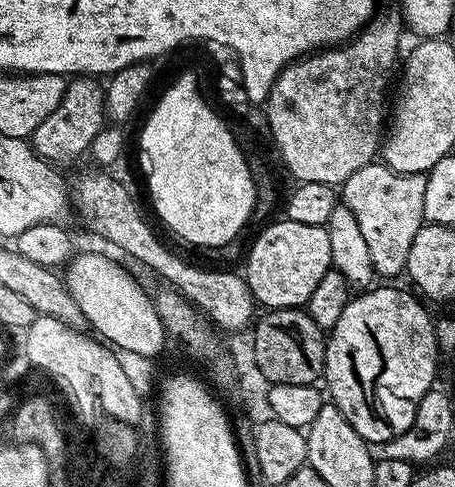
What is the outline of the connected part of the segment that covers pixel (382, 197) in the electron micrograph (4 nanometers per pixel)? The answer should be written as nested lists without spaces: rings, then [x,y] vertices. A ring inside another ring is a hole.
[[[375,161],[364,165],[364,169],[356,169],[356,173],[352,173],[352,177],[341,184],[340,199],[348,209],[352,209],[352,217],[356,217],[356,222],[367,229],[384,226],[389,215],[394,219],[402,219],[406,215],[408,222],[422,225],[426,223],[425,188],[425,182],[416,173],[400,173],[381,161]],[[390,206],[394,206],[391,211],[386,208]],[[402,207],[406,207],[406,211]]]

